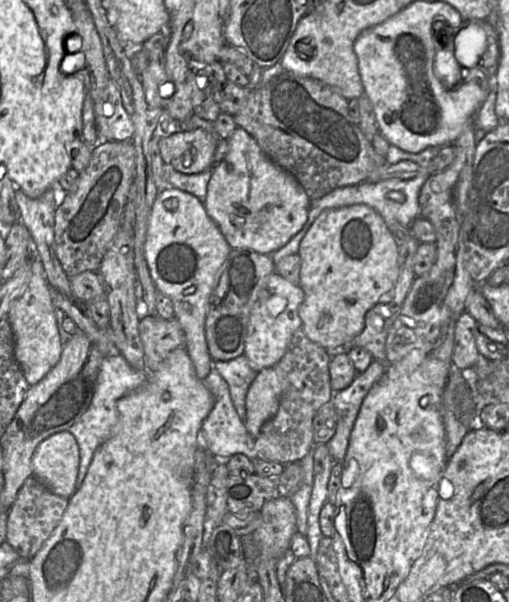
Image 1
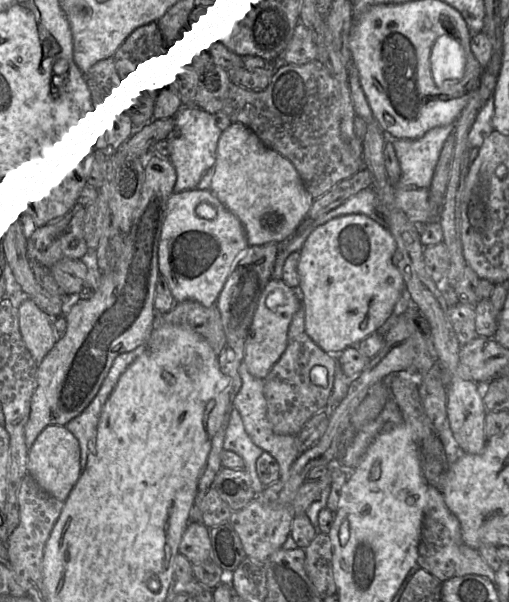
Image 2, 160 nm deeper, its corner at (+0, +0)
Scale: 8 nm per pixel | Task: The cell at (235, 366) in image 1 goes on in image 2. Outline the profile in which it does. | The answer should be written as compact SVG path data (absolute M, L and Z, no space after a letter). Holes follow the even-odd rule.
M244 361L239 365L241 387L232 405L239 411L244 428L255 445L273 456L279 466L281 479L287 478L287 473L297 457L303 452L297 436L274 433L267 418L267 402L264 396L264 380L249 373Z

